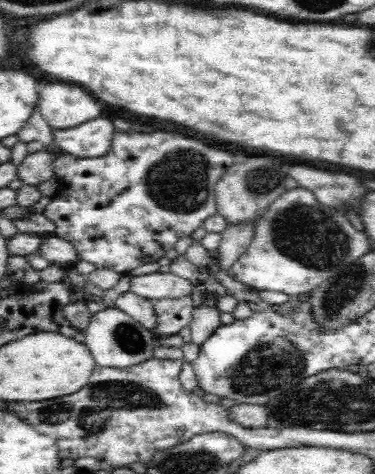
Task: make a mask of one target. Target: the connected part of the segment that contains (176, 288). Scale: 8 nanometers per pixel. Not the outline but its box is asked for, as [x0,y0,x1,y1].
[130,271,193,301]

